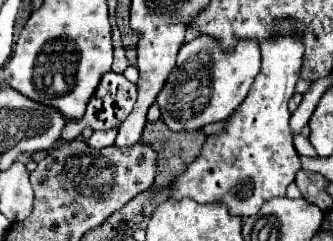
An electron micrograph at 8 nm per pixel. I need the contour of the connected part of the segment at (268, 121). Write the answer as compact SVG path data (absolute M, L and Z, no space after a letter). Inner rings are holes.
M282 21L286 35L276 35L262 43L262 69L242 105L230 115L224 129L206 137L200 155L188 169L172 181L172 199L190 197L198 203L222 203L232 215L250 217L260 211L264 201L284 197L286 187L300 171L300 155L292 145L288 99L300 75L304 45L296 39L292 21Z

